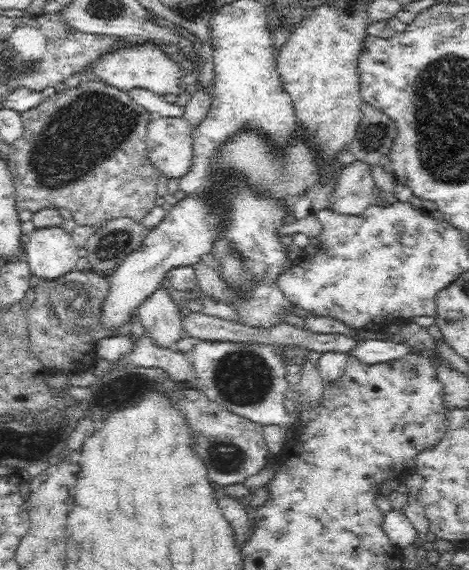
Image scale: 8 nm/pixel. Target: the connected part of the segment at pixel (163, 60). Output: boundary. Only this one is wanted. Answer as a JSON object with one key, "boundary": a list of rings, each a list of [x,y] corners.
{"boundary":[[[154,42],[122,45],[107,53],[102,53],[91,68],[97,79],[119,89],[128,90],[134,87],[142,87],[162,96],[166,94],[180,95],[183,91],[182,78],[187,75],[186,69],[178,65],[172,57],[168,57],[168,54]]]}

